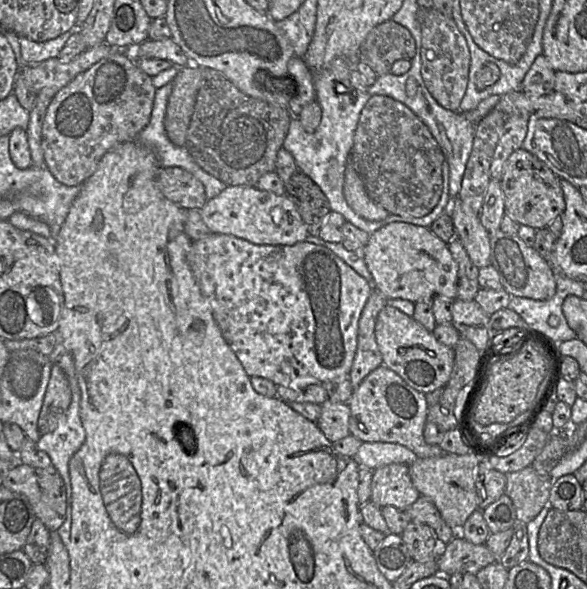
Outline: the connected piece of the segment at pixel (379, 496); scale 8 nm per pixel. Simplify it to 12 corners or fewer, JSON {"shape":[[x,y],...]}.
{"shape":[[409,465],[373,470],[370,501],[406,510],[420,496]]}

